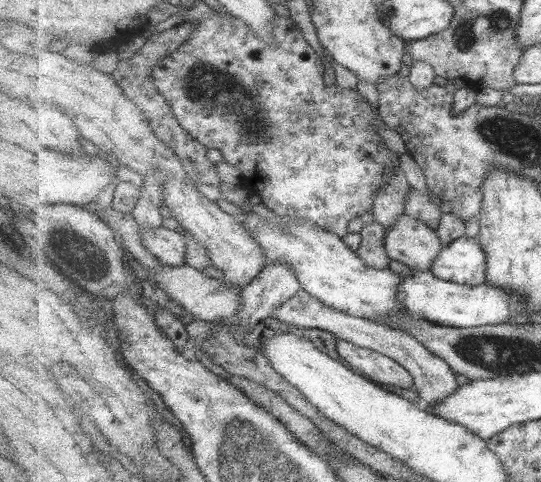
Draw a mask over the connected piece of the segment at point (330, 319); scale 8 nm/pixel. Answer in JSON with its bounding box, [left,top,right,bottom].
[285,292,460,407]

